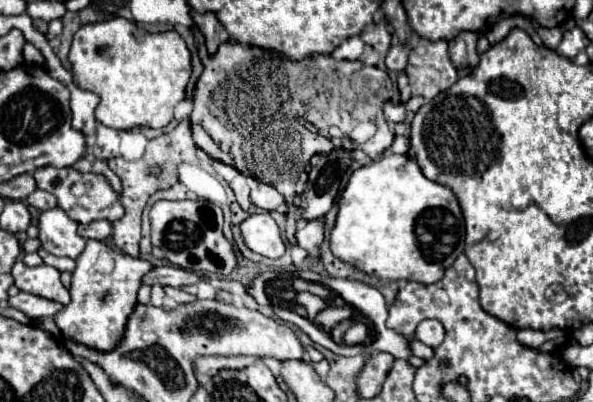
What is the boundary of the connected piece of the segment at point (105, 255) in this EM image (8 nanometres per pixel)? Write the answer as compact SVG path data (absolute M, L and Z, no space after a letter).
M87 239L87 247L79 255L77 267L73 271L73 281L69 289L71 303L53 317L63 337L93 347L97 351L111 351L119 343L127 317L137 305L141 279L151 269L153 265L145 259L141 259L141 263L135 263L133 257L111 249L107 243Z

